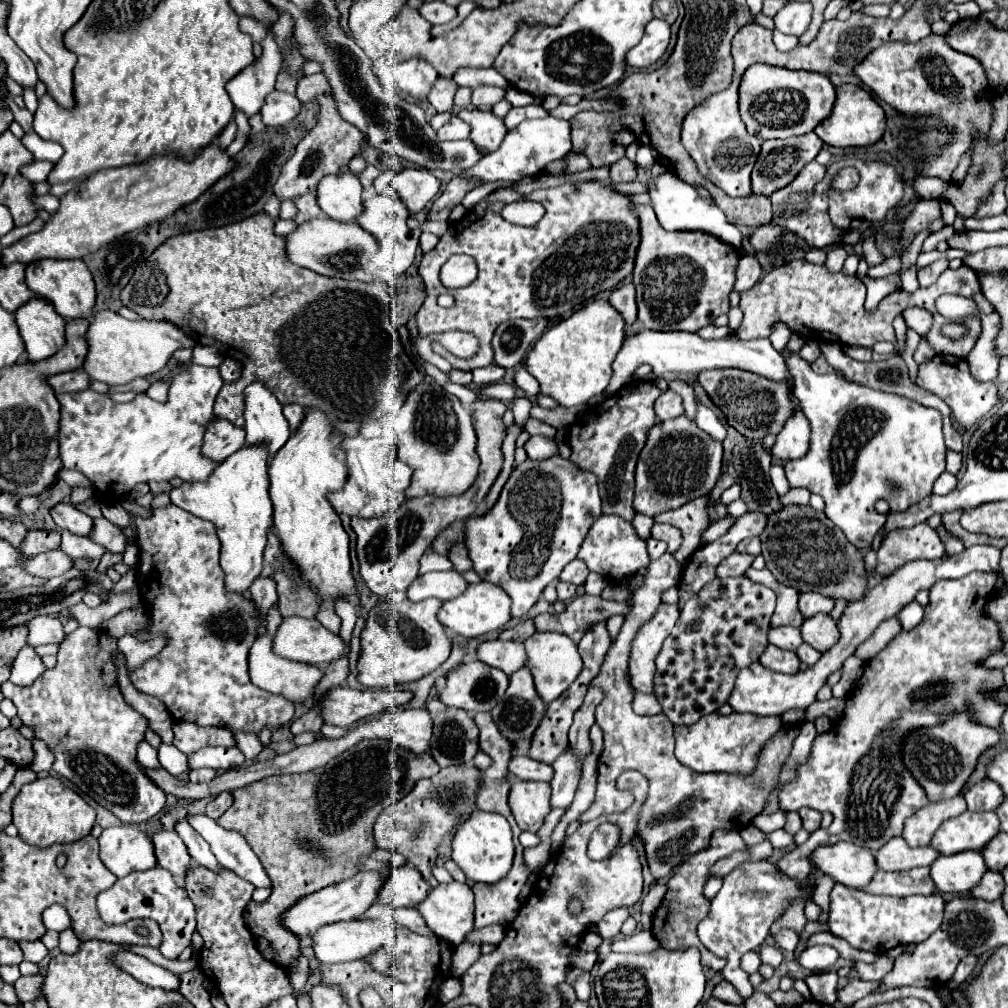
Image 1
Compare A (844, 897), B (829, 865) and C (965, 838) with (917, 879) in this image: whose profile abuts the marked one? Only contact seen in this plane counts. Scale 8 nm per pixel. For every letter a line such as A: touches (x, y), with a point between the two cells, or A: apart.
A: touches (897, 896)
B: touches (871, 880)
C: apart

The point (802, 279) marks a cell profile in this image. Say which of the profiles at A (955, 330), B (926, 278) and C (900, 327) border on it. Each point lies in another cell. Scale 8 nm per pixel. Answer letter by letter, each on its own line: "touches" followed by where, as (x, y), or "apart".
A: touches (955, 338)
B: touches (935, 280)
C: touches (892, 327)

